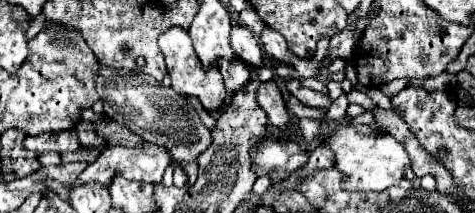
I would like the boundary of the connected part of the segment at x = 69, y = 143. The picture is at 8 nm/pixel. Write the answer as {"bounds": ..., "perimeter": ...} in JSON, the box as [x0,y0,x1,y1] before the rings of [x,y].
{"bounds":[26,130,80,152],"perimeter":[[[62,130],[62,132],[42,132],[38,136],[28,136],[26,148],[36,150],[36,152],[74,152],[80,148],[76,130]]]}

